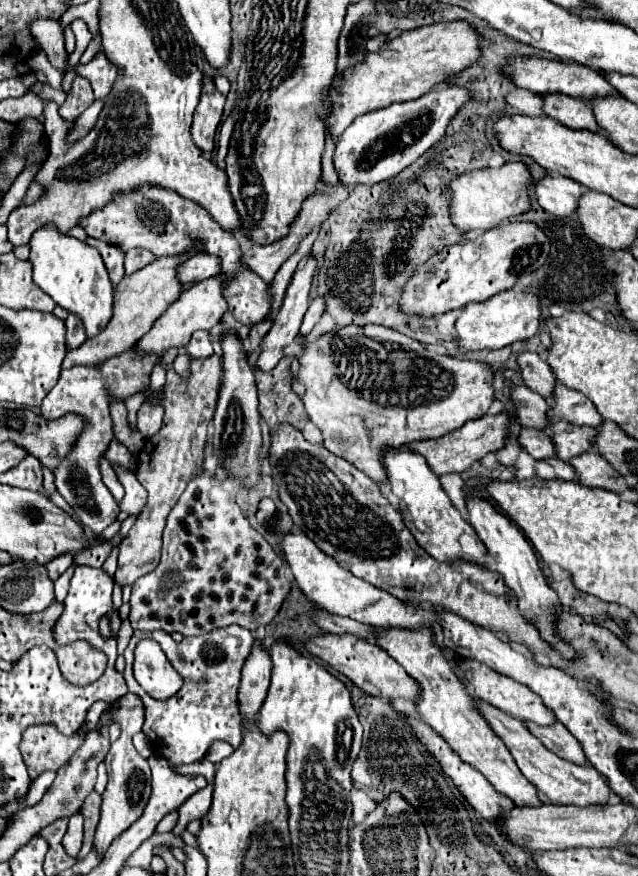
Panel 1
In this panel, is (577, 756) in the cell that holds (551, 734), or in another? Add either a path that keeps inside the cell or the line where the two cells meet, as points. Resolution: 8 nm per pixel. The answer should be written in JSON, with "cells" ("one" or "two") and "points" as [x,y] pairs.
{"cells":"one","points":[[572,744]]}

